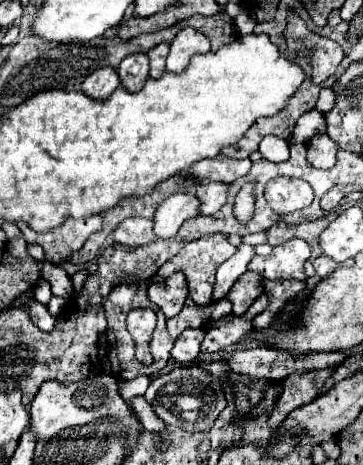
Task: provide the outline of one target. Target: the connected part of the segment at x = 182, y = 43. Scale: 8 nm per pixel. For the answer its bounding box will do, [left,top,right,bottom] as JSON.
[167,28,211,74]

